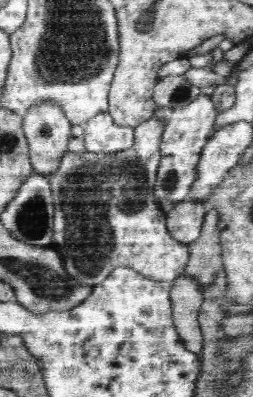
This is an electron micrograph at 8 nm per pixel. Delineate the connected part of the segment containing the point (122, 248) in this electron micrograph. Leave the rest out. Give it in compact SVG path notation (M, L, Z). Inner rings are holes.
M155 116L135 127L134 146L123 152L112 154L66 152L60 160L58 170L49 176L55 207L52 247L62 257L64 269L74 281L94 286L106 280L118 267L130 267L158 281L173 281L184 275L189 259L189 245L174 240L167 227L167 214L160 209L155 200L155 182L161 159L159 144L166 124L162 119L163 116Z

